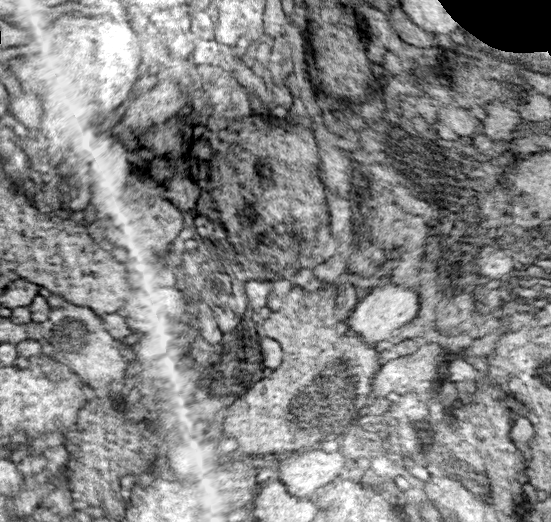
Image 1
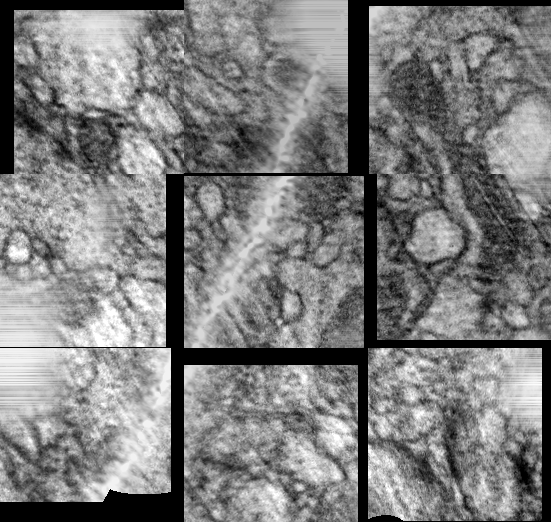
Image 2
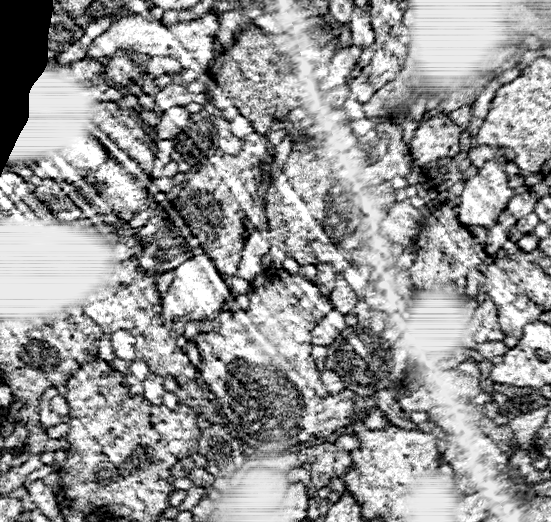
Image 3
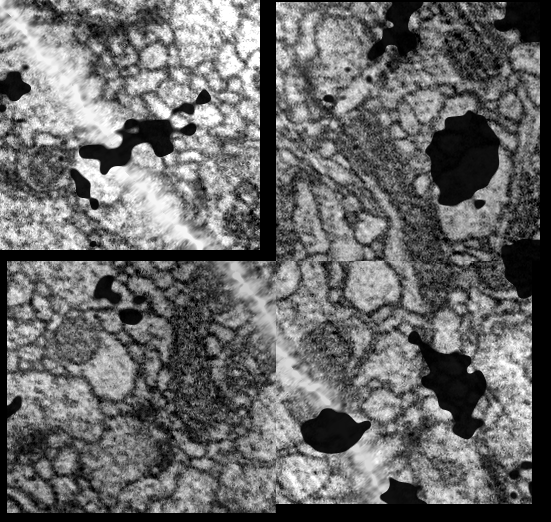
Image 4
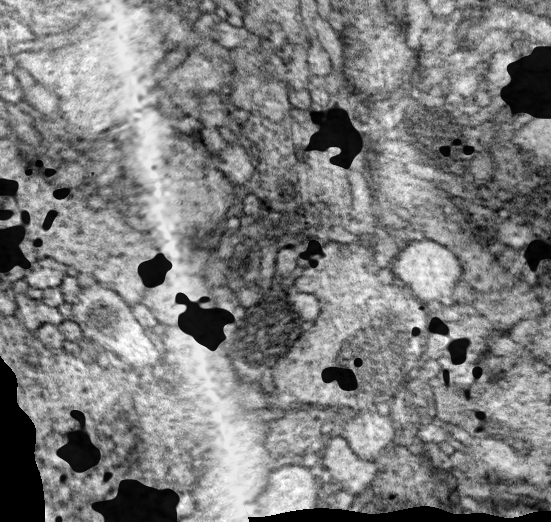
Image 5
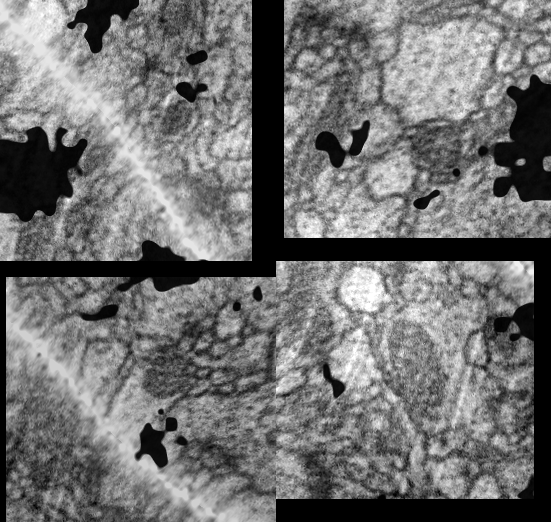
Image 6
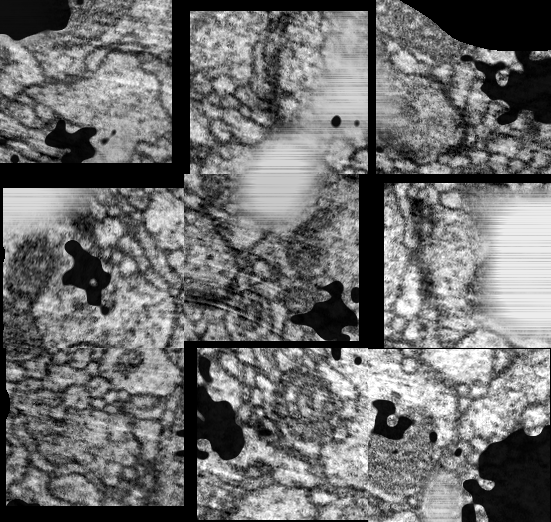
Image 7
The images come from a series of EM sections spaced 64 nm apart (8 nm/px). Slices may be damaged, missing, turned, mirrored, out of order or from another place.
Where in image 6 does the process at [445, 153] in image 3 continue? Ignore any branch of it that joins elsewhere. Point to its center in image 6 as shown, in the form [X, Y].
[379, 129]

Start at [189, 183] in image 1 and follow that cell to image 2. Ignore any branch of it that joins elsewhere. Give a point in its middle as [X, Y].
[211, 197]

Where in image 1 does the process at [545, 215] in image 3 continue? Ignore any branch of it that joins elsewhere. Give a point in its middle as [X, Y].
[67, 189]

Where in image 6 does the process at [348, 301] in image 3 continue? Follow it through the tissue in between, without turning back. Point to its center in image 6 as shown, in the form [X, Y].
[470, 265]

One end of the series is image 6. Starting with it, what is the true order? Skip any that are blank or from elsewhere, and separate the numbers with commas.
6, 2, 4, 1, 5, 7, 3

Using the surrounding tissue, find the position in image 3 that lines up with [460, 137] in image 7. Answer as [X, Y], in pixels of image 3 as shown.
[215, 86]

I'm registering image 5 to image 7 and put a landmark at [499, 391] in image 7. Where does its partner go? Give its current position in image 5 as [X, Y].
[464, 317]

